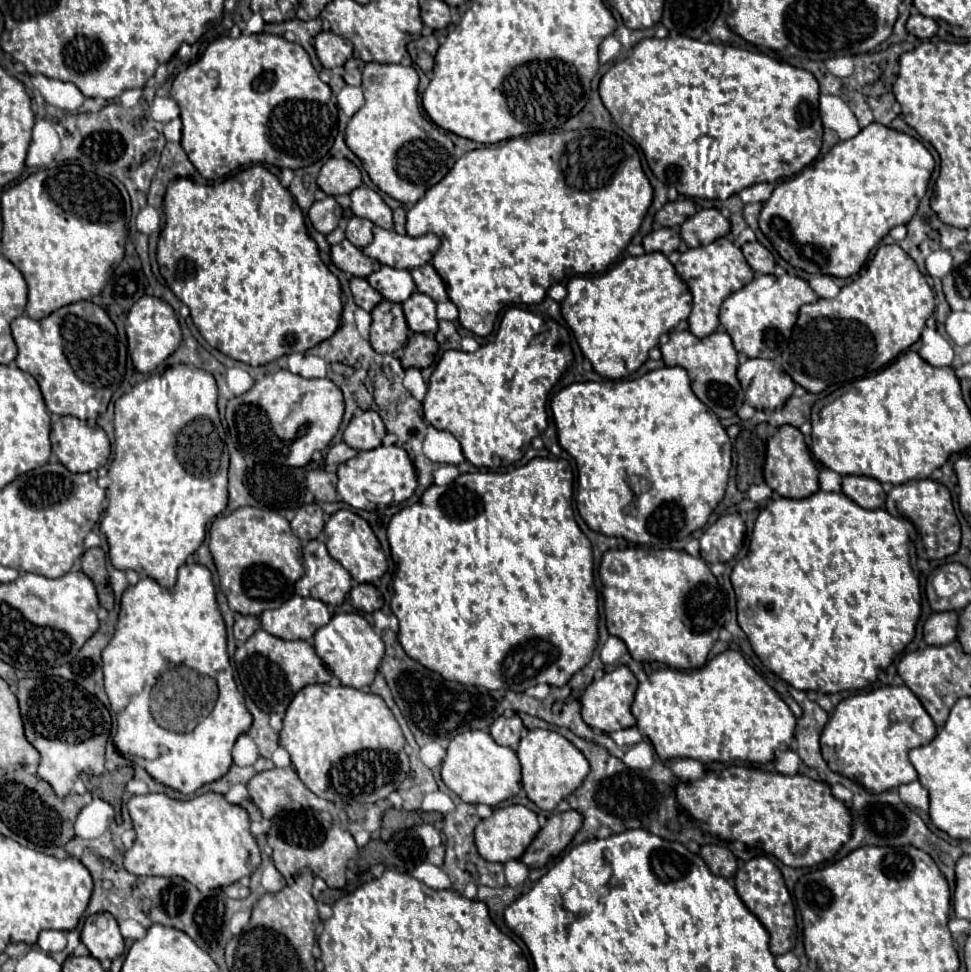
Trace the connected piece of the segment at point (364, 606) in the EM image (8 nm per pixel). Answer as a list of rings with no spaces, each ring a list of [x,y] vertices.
[[[355,584],[351,590],[351,604],[361,612],[375,612],[383,606],[383,596],[373,584]]]

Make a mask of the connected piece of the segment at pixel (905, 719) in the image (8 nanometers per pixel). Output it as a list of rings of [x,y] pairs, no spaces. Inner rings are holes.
[[[883,686],[837,704],[823,730],[821,752],[833,772],[855,780],[869,792],[881,792],[917,780],[907,754],[911,748],[929,744],[935,732],[935,722],[907,686]]]

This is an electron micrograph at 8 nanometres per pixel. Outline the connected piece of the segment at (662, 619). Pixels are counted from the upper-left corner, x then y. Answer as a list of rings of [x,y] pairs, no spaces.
[[[631,546],[631,548],[625,548],[625,550],[607,550],[603,554],[603,560],[601,560],[601,566],[599,566],[599,576],[601,576],[601,582],[603,582],[603,602],[605,602],[607,630],[609,630],[609,634],[621,638],[627,644],[627,650],[635,660],[639,660],[639,662],[657,660],[657,662],[663,662],[669,668],[677,668],[677,670],[695,670],[695,668],[701,668],[707,662],[707,654],[713,648],[713,644],[717,642],[719,630],[723,628],[725,612],[729,610],[729,606],[727,606],[729,600],[727,600],[727,594],[723,592],[723,588],[719,586],[717,578],[711,574],[711,570],[709,570],[709,566],[703,558],[695,558],[695,556],[691,556],[683,550],[655,550],[653,552],[653,550],[639,548],[639,546]]]

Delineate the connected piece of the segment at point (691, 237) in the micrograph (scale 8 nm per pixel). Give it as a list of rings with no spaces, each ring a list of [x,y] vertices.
[[[707,208],[697,212],[693,218],[687,218],[681,224],[681,238],[689,248],[697,248],[721,236],[727,236],[729,230],[731,230],[731,224],[719,210]]]

